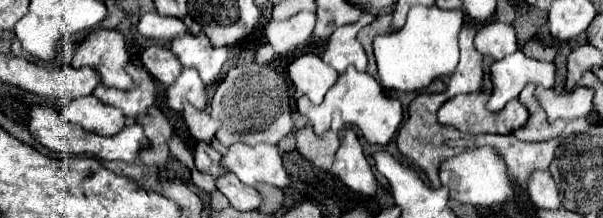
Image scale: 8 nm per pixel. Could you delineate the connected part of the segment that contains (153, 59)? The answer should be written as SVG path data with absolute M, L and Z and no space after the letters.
M154 44L154 46L150 46L150 48L144 50L142 64L150 72L150 76L156 78L164 88L168 88L170 84L174 84L174 80L182 72L182 64L174 56L174 52L170 52L170 48L158 46L158 44Z

